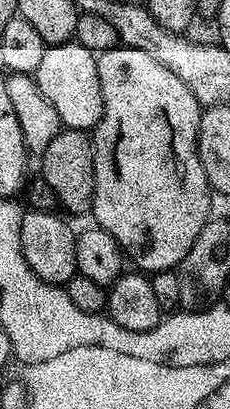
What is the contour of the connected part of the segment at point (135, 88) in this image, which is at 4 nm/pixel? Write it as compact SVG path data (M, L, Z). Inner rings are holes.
M123 45L106 49L96 55L96 64L98 81L102 85L104 116L90 135L96 182L91 210L91 214L96 215L95 226L110 233L125 256L140 266L136 267L141 272L176 269L210 220L208 210L212 195L196 152L202 105L166 65L154 61L150 53L142 53L142 49Z

